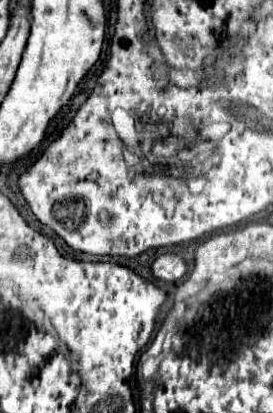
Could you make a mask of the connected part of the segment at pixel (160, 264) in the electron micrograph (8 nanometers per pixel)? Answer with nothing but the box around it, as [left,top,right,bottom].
[151,254,187,282]

